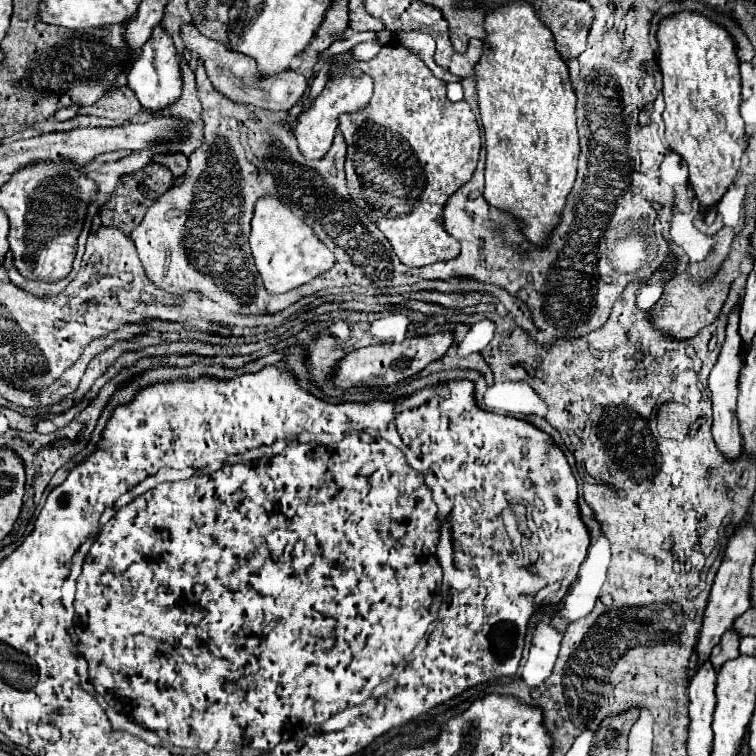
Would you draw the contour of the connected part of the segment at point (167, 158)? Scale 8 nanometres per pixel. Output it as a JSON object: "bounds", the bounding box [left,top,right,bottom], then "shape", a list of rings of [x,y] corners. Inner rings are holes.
{"bounds":[154,152,186,176],"shape":[[[176,152],[176,154],[160,154],[160,156],[156,154],[154,160],[158,164],[164,164],[166,168],[170,168],[174,176],[182,176],[184,170],[186,170],[186,156],[182,152]]]}

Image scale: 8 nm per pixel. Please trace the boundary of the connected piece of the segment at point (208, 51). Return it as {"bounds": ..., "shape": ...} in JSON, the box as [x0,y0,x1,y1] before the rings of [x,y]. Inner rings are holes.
{"bounds":[180,24,308,112],"shape":[[[184,24],[180,30],[180,36],[182,36],[184,46],[188,50],[194,50],[200,54],[200,58],[204,62],[204,70],[208,74],[208,80],[234,102],[254,104],[254,106],[268,108],[274,112],[276,110],[290,110],[292,106],[296,106],[296,102],[302,98],[302,94],[308,86],[308,80],[304,76],[296,74],[294,70],[284,70],[274,76],[260,76],[258,68],[256,68],[258,64],[252,56],[246,56],[242,52],[234,52],[234,50],[226,48],[226,44],[220,44],[220,42],[214,42],[214,40],[202,36],[194,24]]]}

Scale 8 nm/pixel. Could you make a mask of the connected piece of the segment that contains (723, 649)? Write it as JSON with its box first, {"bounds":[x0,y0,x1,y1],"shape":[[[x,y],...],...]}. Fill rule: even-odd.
{"bounds":[710,628,740,668],"shape":[[[734,628],[724,632],[724,636],[720,638],[720,642],[716,644],[716,648],[710,654],[710,660],[712,660],[714,668],[720,668],[720,664],[724,664],[726,660],[736,658],[740,654],[738,646],[740,646],[740,634],[734,632]]]}

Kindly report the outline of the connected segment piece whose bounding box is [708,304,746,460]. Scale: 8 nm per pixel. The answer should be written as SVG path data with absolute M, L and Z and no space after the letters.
M736 304L728 316L728 326L726 326L726 340L722 344L722 350L718 354L718 360L710 372L708 386L712 392L712 406L714 406L714 424L712 424L712 434L716 440L716 446L724 452L726 458L738 458L742 452L742 436L740 436L740 420L736 416L736 402L738 402L738 380L740 380L740 370L744 368L746 360L746 350L744 350L744 340L738 332L738 322L740 322L740 304Z

